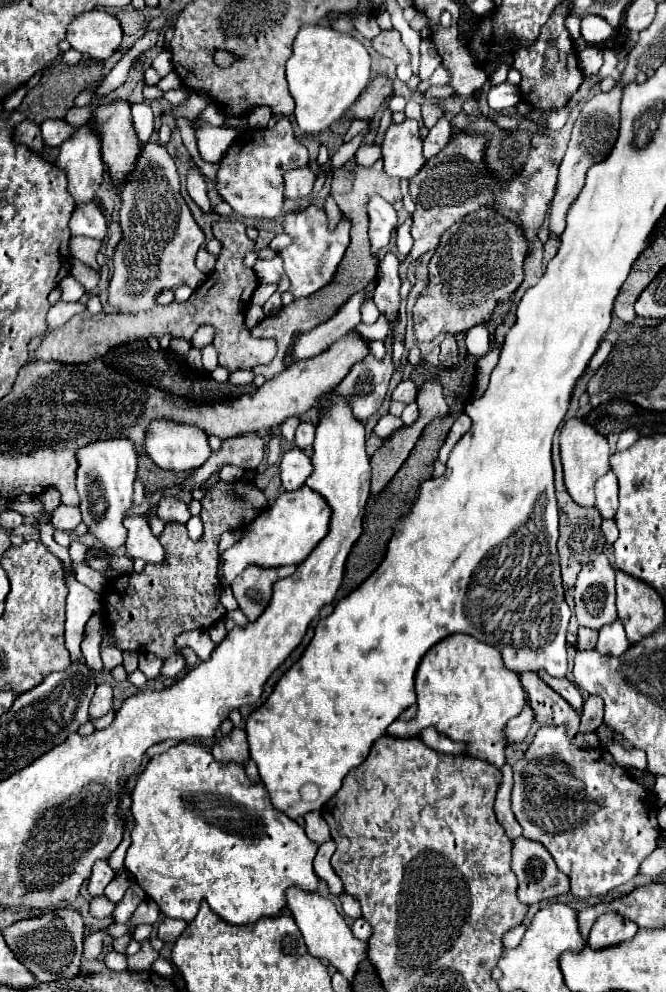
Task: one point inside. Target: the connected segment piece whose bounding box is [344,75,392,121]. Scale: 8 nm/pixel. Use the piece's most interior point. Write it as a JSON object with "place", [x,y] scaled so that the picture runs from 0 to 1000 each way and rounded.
{"place":[560,97]}

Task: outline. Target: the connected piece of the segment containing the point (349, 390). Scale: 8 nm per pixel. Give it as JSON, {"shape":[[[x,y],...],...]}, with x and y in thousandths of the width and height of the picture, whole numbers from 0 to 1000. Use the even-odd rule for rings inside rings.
{"shape":[[[586,332],[586,336],[577,342],[583,354],[577,362],[553,358],[553,362],[535,366],[529,374],[523,374],[523,378],[508,388],[508,396],[523,400],[532,420],[541,424],[550,424],[556,418],[562,418],[580,400],[583,386],[592,376],[589,342],[592,342],[592,332]]]}

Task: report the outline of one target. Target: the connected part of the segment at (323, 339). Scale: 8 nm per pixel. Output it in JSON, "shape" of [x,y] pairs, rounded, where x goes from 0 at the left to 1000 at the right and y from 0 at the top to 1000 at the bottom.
{"shape":[[[541,293],[535,297],[529,297],[514,309],[511,314],[505,314],[505,318],[498,318],[498,322],[492,322],[489,326],[480,326],[474,332],[453,336],[444,344],[441,350],[441,362],[465,362],[480,358],[483,354],[489,354],[489,350],[495,350],[502,344],[508,344],[511,340],[517,340],[523,334],[532,332],[532,328],[538,328],[541,322],[541,309],[547,307],[550,301],[559,301],[562,293]]]}

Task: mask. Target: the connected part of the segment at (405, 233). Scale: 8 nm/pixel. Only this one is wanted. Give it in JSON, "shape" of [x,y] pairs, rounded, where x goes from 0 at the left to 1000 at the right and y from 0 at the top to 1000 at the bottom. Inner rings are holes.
{"shape":[[[619,219],[613,220],[596,231],[595,246],[598,254],[602,257],[611,257],[620,247],[620,241],[616,235],[616,229],[619,227]]]}

